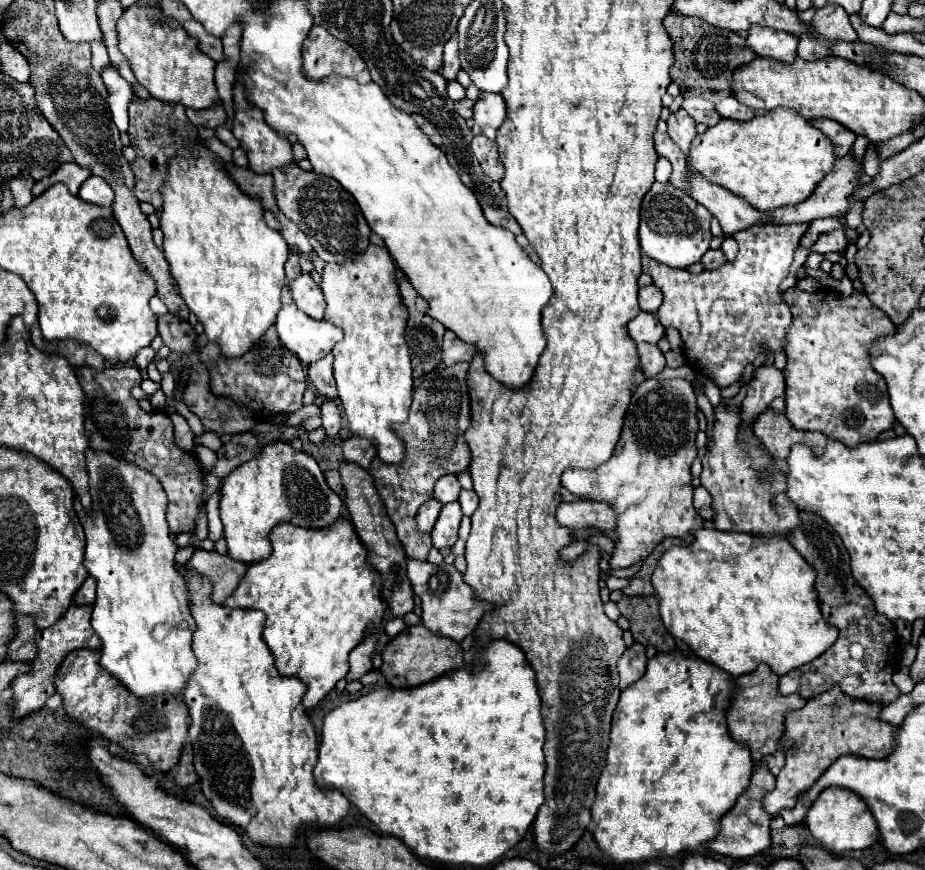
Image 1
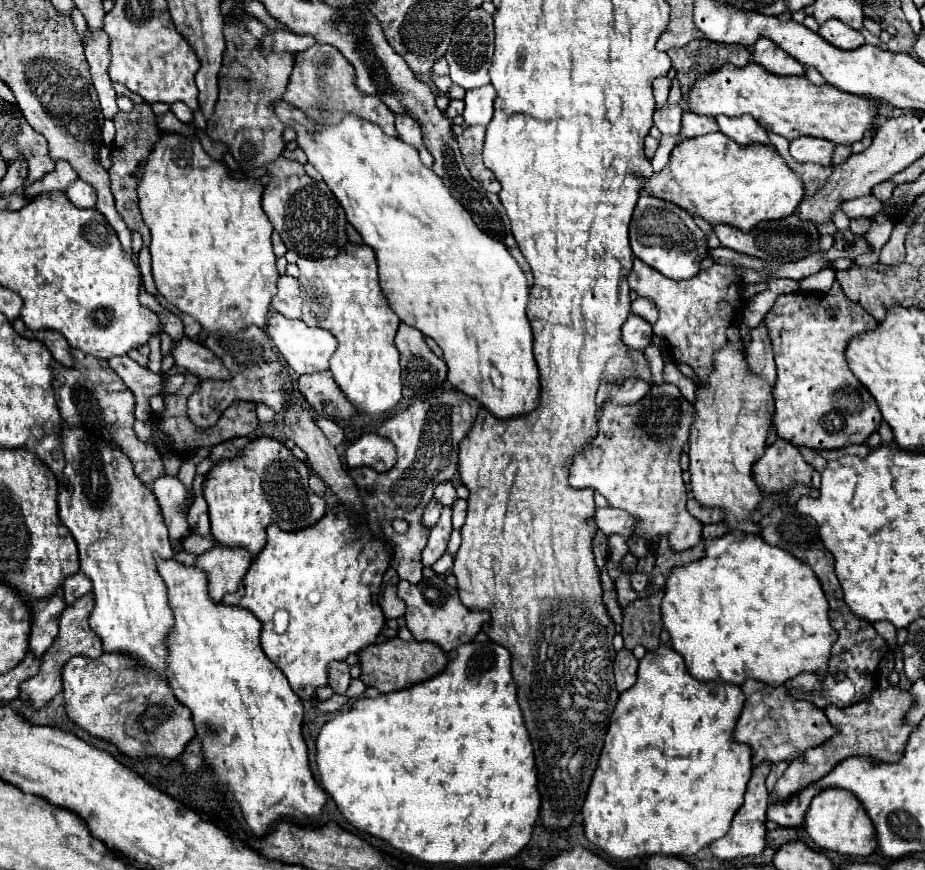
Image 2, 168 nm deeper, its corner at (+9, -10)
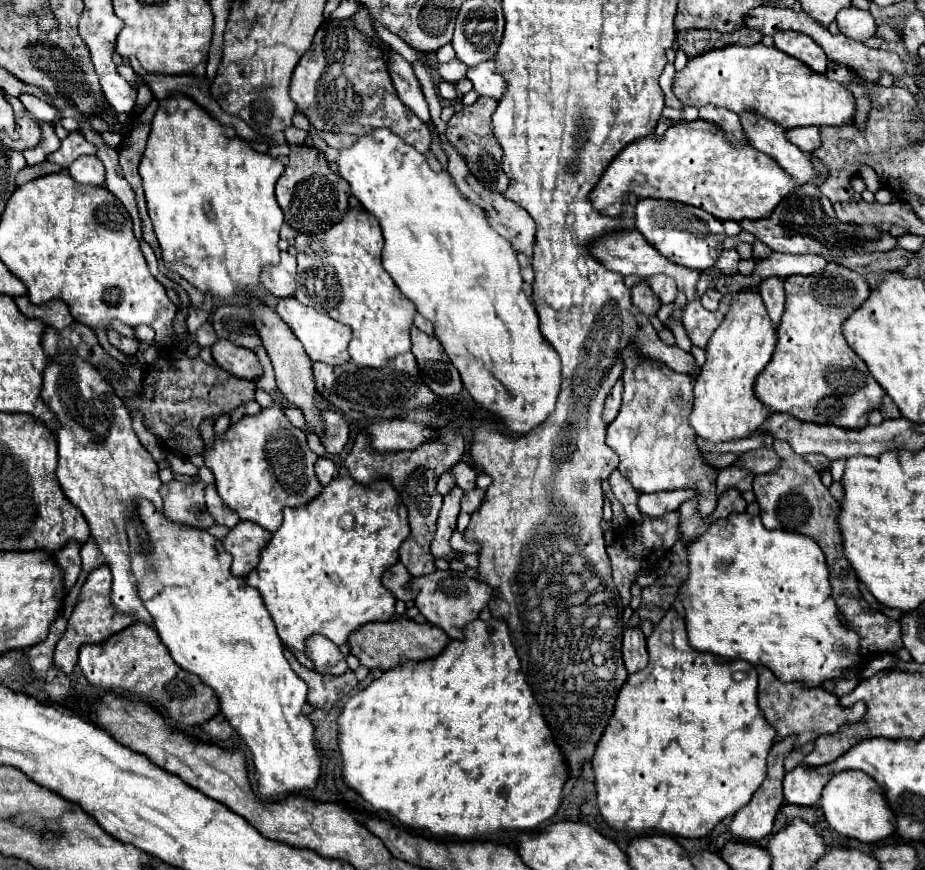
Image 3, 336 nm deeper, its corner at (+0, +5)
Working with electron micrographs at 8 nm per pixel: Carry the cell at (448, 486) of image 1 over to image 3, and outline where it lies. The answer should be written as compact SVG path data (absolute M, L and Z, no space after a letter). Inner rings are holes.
M460 462L452 468L452 474L454 474L454 480L456 480L456 486L462 488L464 492L472 490L476 486L476 470L466 464L466 462Z

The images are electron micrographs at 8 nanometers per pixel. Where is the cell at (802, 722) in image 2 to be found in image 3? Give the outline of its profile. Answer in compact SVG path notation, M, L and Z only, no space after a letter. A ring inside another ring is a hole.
M758 668L760 686L758 686L758 706L764 712L766 720L776 730L776 740L782 740L786 736L802 736L818 738L822 734L832 734L840 726L856 722L864 716L866 708L864 702L856 702L850 708L842 708L838 704L838 698L822 688L804 688L800 682L780 682L768 668Z

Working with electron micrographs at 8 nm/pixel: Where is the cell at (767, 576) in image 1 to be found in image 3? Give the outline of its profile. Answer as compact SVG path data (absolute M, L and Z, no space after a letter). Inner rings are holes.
M742 512L712 524L692 542L688 546L688 566L690 574L678 590L678 598L686 610L688 642L698 652L742 658L770 668L780 682L800 680L808 688L838 678L844 668L858 664L858 636L840 620L824 552L812 538L786 530L768 530L760 516Z

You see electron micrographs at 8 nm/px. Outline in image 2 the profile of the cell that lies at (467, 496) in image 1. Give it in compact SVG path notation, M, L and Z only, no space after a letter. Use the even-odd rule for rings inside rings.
M457 499L457 503L453 505L453 529L461 529L463 527L465 511L467 511L467 501L465 499Z

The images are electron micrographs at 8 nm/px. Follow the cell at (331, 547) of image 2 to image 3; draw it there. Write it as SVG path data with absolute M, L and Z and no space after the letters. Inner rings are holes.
M350 476L334 478L312 504L298 510L284 508L282 526L260 552L260 562L246 576L246 582L262 594L262 600L276 622L278 636L286 646L308 654L306 642L314 634L322 634L340 646L348 642L356 628L368 622L392 620L396 598L382 586L382 574L398 562L398 548L408 534L408 512L404 504L400 504L400 496L396 496L392 484L384 480L372 484L372 488L364 488Z

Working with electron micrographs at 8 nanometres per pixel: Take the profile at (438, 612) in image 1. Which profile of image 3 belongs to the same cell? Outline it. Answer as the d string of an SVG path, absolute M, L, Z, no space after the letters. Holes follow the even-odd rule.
M436 570L428 576L412 578L410 588L416 592L414 602L420 614L424 614L430 624L440 626L454 640L464 638L464 628L478 618L482 608L492 598L492 588L488 584L480 584L468 578L464 572L456 572L456 570Z

